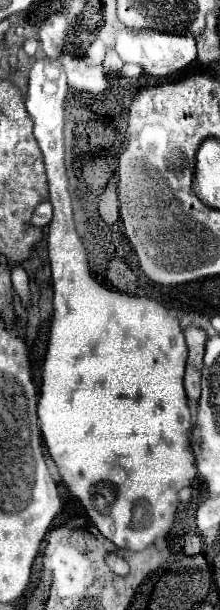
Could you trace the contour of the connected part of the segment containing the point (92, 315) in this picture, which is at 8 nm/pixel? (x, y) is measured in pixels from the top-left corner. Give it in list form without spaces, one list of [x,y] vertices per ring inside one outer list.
[[[39,59],[33,63],[31,73],[29,73],[29,85],[27,85],[27,99],[25,99],[25,107],[27,113],[33,119],[33,135],[39,143],[39,149],[43,151],[45,157],[45,169],[47,169],[47,181],[49,181],[49,201],[53,205],[53,221],[49,223],[49,261],[51,261],[51,271],[53,271],[53,321],[51,321],[51,329],[49,329],[49,345],[47,345],[47,353],[45,353],[45,361],[43,361],[43,385],[41,385],[41,399],[39,399],[39,425],[41,425],[41,433],[45,439],[45,445],[53,457],[53,461],[59,467],[61,477],[85,477],[85,481],[89,481],[89,489],[85,489],[85,497],[89,497],[89,501],[85,501],[85,511],[87,515],[93,519],[93,523],[97,525],[97,529],[101,531],[103,537],[111,539],[119,549],[131,549],[131,551],[141,551],[147,545],[151,545],[159,535],[165,535],[175,519],[175,511],[177,511],[177,493],[179,489],[187,487],[195,475],[197,475],[197,467],[195,467],[195,457],[191,451],[191,443],[189,443],[189,433],[191,433],[191,419],[189,419],[189,407],[187,407],[187,397],[185,397],[185,389],[183,389],[183,375],[185,375],[185,363],[187,363],[187,343],[183,337],[183,329],[179,325],[177,317],[171,317],[167,313],[167,309],[157,303],[155,299],[147,299],[147,297],[131,297],[113,289],[103,287],[101,283],[97,283],[91,273],[87,271],[87,251],[85,247],[77,247],[77,235],[75,235],[75,227],[73,227],[73,213],[71,213],[71,199],[67,195],[67,191],[63,191],[63,181],[67,181],[65,175],[65,163],[63,163],[63,111],[55,111],[55,103],[57,99],[63,97],[55,97],[55,85],[61,87],[63,83],[67,83],[67,75],[63,69],[61,59]]]

